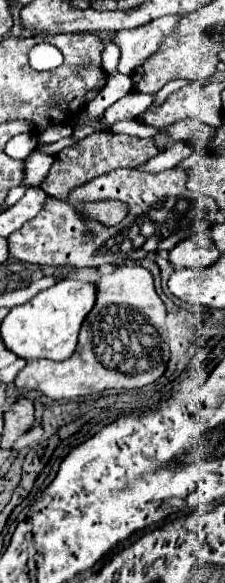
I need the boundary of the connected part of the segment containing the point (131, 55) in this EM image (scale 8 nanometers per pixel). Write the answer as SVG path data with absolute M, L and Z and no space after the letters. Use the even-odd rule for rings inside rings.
M163 16L149 24L143 24L133 30L121 30L113 36L113 40L121 48L121 58L117 70L121 74L131 74L135 66L141 66L145 58L149 58L161 44L165 36L169 36L177 24L179 16Z

